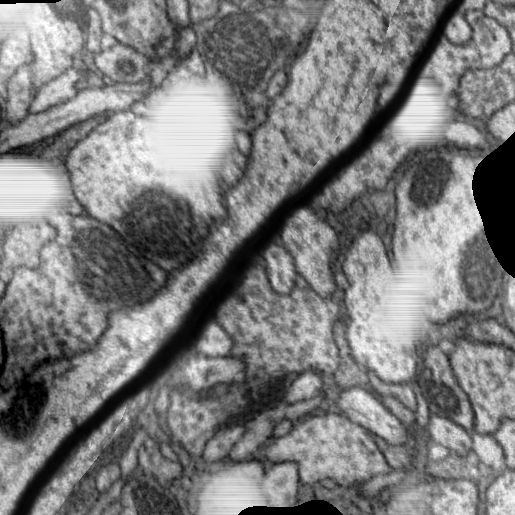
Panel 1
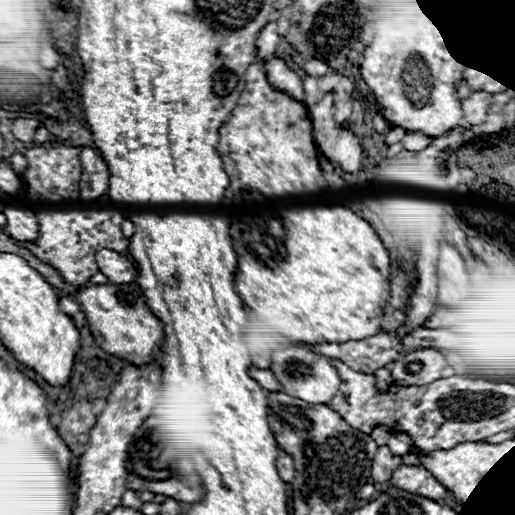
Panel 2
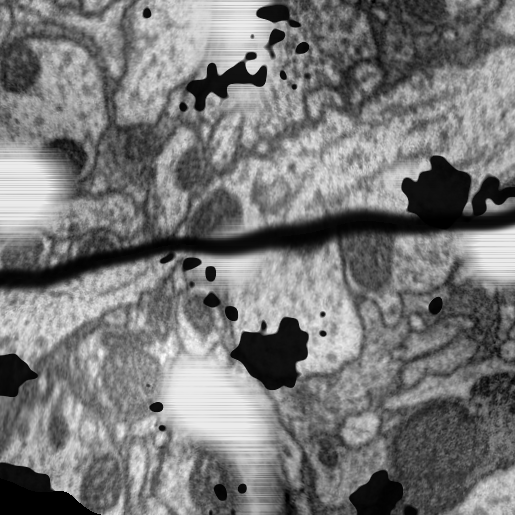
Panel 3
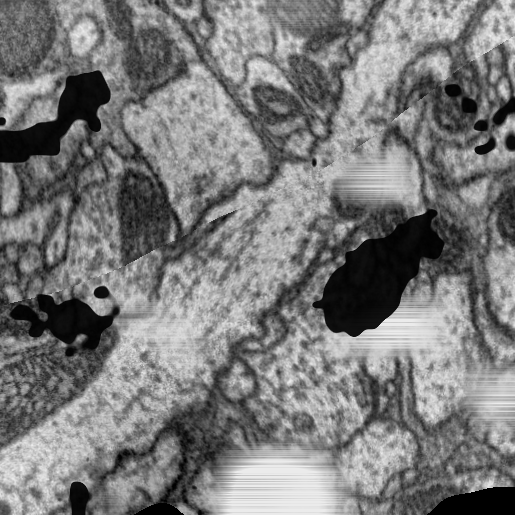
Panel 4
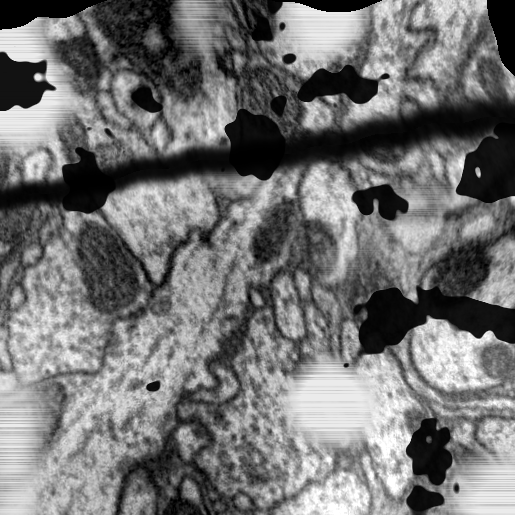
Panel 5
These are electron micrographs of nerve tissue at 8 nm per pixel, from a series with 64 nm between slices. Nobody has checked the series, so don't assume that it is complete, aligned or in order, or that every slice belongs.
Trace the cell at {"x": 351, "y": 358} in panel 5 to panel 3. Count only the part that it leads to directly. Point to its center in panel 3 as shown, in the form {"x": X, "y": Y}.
{"x": 173, "y": 109}

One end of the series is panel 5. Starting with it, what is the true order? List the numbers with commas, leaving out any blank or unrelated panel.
5, 4, 3, 2, 1

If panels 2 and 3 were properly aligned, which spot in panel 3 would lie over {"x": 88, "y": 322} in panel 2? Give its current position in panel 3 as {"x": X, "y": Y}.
{"x": 165, "y": 136}

